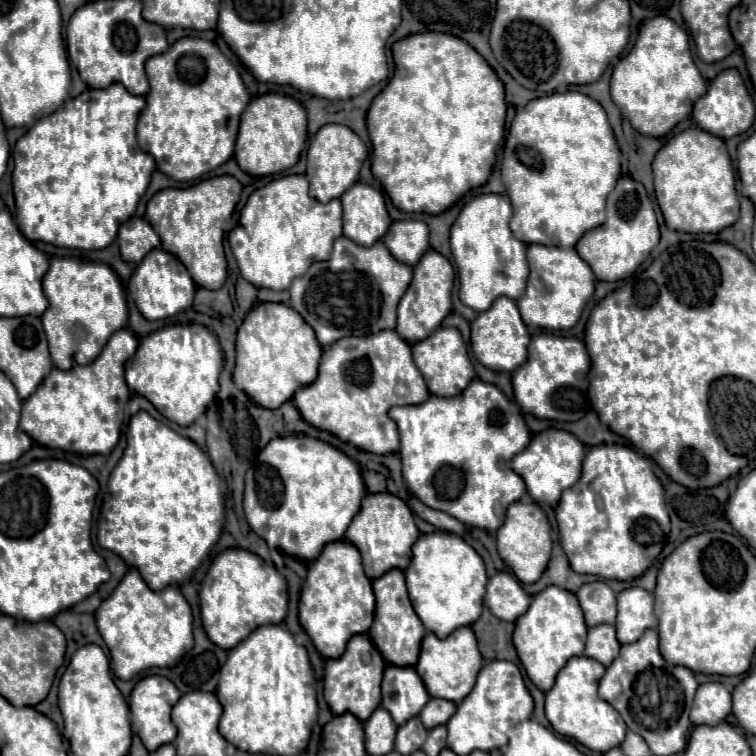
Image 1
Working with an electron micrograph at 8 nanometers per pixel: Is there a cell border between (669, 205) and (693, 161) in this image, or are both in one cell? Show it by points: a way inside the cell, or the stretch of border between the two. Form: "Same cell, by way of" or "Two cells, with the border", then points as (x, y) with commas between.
Same cell, by way of (673, 188)

